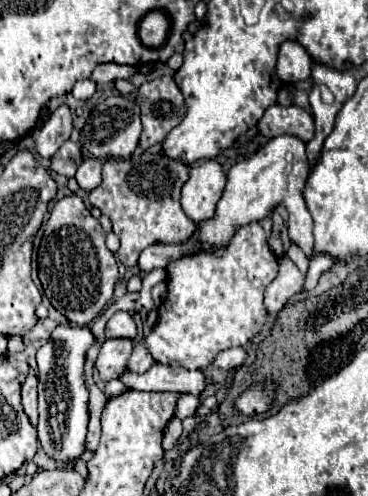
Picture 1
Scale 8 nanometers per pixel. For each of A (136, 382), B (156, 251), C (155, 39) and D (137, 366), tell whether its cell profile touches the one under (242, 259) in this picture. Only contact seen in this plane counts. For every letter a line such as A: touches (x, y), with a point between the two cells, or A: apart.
A: touches (178, 366)
B: touches (177, 259)
C: apart
D: touches (148, 350)

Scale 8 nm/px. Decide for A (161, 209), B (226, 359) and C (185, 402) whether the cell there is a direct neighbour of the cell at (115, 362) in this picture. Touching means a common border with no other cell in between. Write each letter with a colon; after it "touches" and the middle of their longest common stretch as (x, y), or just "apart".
A: apart
B: apart
C: apart

